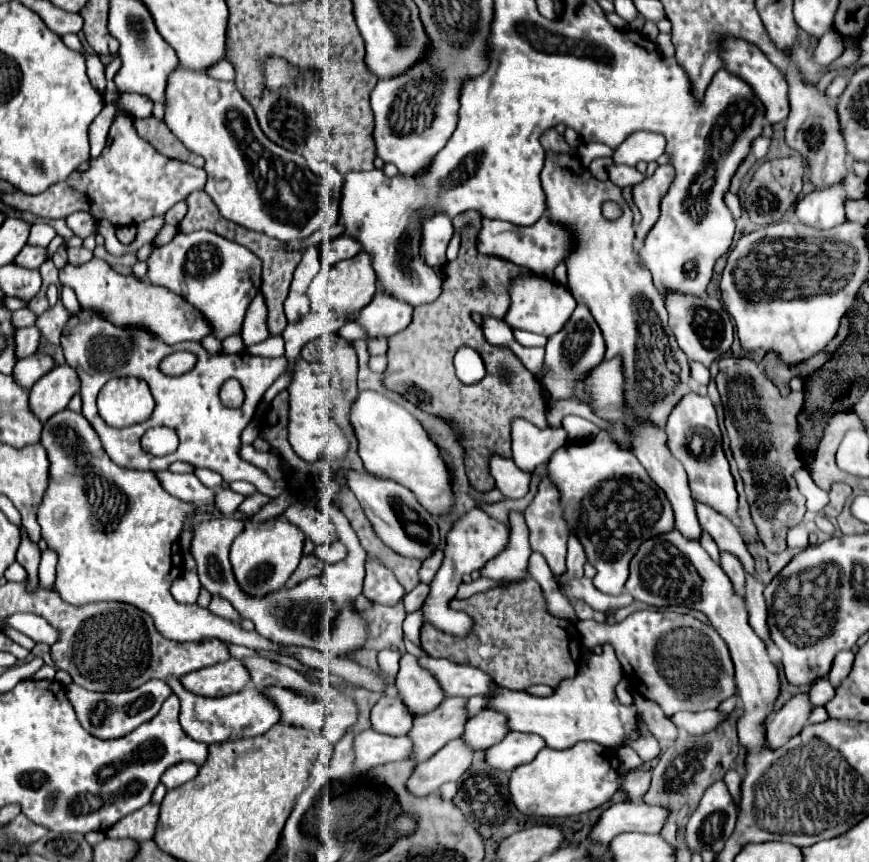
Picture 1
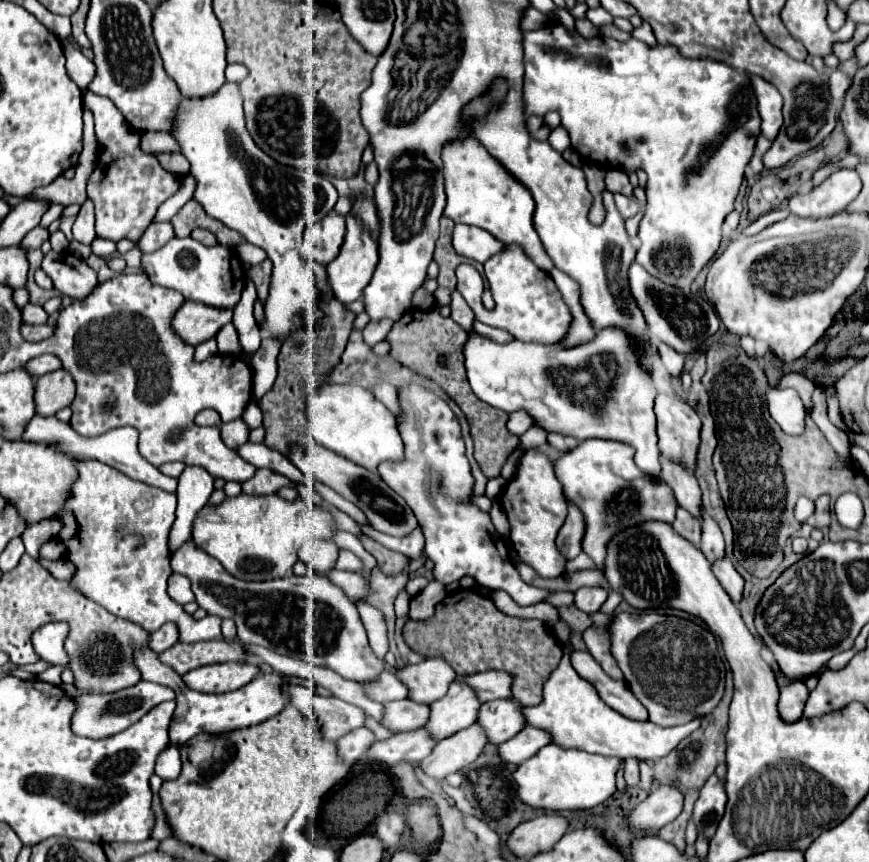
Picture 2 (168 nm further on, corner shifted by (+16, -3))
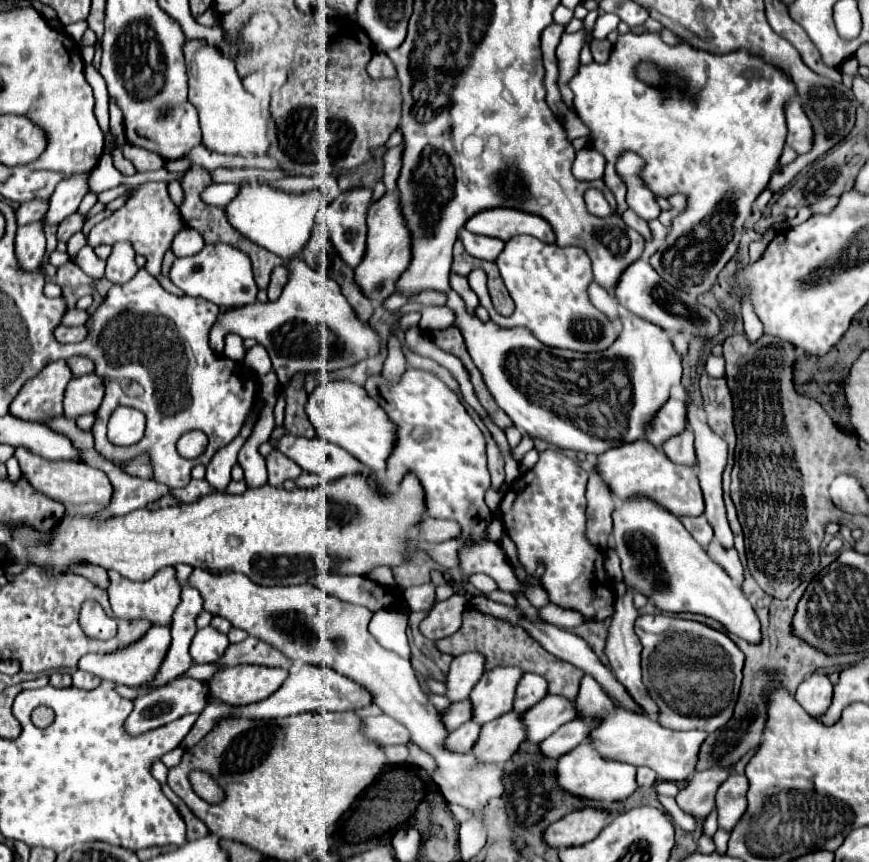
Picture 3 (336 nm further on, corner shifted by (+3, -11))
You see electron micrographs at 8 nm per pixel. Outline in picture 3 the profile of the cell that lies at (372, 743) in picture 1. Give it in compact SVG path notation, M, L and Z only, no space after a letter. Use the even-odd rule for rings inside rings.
M465 722L461 728L457 728L455 732L451 732L445 738L445 748L449 752L457 752L457 754L467 754L471 750L471 746L475 744L475 740L479 738L479 726L473 722Z

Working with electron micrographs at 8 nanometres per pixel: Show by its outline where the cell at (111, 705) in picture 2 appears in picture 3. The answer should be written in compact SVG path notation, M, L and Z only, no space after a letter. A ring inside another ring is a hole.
M179 678L173 680L161 688L155 688L153 692L145 692L141 696L137 696L133 700L133 710L125 720L125 732L129 732L131 736L139 736L147 730L165 726L185 714L199 714L201 708L205 708L205 704L209 702L209 686L199 682L199 680L191 680L191 678Z

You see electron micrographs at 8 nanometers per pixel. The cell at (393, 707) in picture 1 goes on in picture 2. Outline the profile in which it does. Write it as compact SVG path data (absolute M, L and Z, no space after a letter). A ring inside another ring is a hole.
M398 700L386 702L384 726L390 732L408 732L422 728L428 722L428 704L416 704L414 700Z

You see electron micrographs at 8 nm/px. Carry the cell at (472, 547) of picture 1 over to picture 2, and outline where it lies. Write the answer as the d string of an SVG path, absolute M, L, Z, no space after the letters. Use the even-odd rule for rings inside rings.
M420 384L398 388L400 414L396 416L404 440L404 458L378 466L382 480L414 510L426 538L426 556L434 562L434 578L452 584L470 574L479 585L504 590L520 606L530 606L548 596L548 590L526 584L510 560L506 540L496 532L490 514L470 504L474 476L466 458L460 422L446 400Z

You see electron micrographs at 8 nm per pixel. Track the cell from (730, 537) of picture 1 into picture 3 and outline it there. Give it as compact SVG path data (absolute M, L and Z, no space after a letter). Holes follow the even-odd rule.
M683 432L681 436L675 436L663 444L667 458L673 464L685 464L689 468L697 466L697 456L693 448L693 432Z

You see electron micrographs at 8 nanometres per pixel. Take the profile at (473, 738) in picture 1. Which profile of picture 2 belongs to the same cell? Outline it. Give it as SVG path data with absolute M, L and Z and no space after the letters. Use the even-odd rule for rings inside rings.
M516 698L486 702L480 708L478 722L484 726L490 744L502 744L526 726L524 706Z

